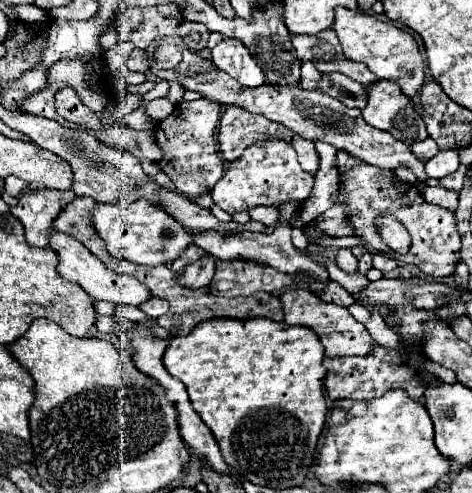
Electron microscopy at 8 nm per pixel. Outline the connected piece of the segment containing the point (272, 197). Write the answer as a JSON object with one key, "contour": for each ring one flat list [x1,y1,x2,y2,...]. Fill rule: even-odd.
{"contour":[[262,141,248,147,240,159,230,163,220,183,216,183,216,187,212,189,212,199,218,207,222,207,232,215,238,211,248,211,256,205,280,207,288,199,296,199,298,203,302,203,310,197,312,185,314,185,314,175,302,171,296,159,296,151,290,143]]}

